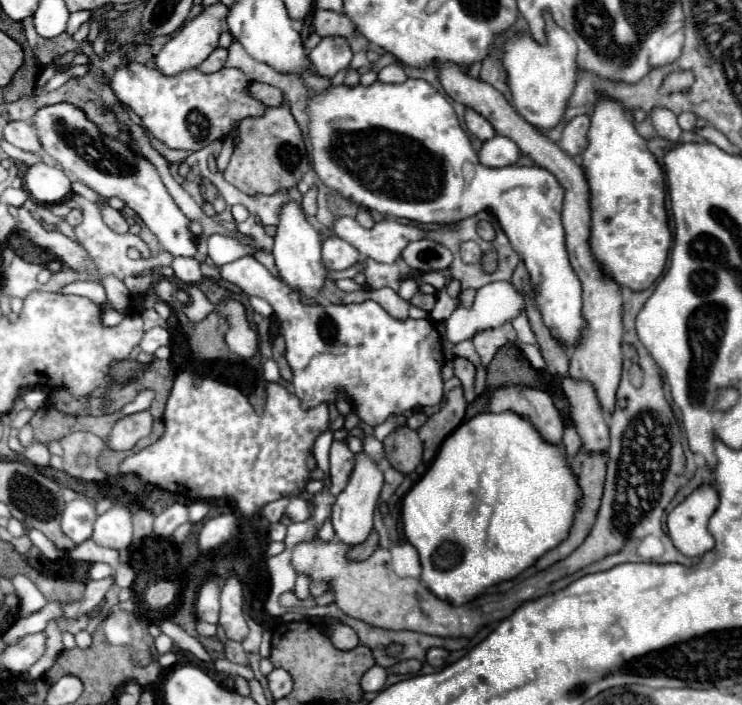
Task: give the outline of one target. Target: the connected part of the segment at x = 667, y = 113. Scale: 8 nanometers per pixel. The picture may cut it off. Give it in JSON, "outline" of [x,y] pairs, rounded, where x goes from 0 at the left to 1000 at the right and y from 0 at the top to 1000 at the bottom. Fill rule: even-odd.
{"outline":[[[883,152],[877,160],[875,160],[875,169],[883,180],[883,186],[902,197],[902,200],[912,200],[915,191],[918,191],[918,180],[912,177],[912,163],[904,157],[904,155],[896,155],[896,152]]]}

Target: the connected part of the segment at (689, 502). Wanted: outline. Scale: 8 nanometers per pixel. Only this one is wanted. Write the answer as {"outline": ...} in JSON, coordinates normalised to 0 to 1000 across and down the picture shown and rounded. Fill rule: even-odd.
{"outline":[[[945,688],[902,728],[902,736],[899,736],[902,759],[910,776],[920,787],[945,790],[961,779],[964,767],[953,753],[953,742],[961,725],[966,722],[966,716],[969,716],[969,705],[964,691]]]}

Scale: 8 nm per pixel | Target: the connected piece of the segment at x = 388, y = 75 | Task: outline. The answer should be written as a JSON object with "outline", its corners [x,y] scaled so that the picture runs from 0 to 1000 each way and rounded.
{"outline":[[[538,89],[522,92],[511,101],[511,115],[516,115],[516,118],[543,118],[546,112],[549,112],[549,106]]]}

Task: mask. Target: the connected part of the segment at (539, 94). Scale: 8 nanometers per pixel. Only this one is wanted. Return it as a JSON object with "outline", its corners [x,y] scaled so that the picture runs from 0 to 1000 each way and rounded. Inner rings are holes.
{"outline":[[[732,16],[735,27],[735,61],[724,61],[713,47],[691,50],[678,61],[678,98],[683,104],[683,121],[691,135],[694,157],[724,183],[745,183],[764,152],[778,118],[778,67],[770,50],[753,38],[740,16]]]}

